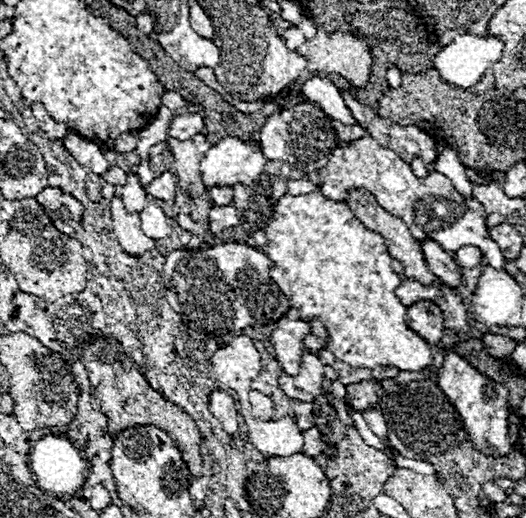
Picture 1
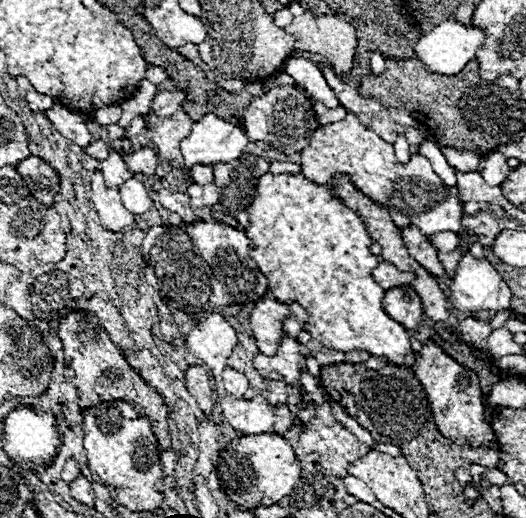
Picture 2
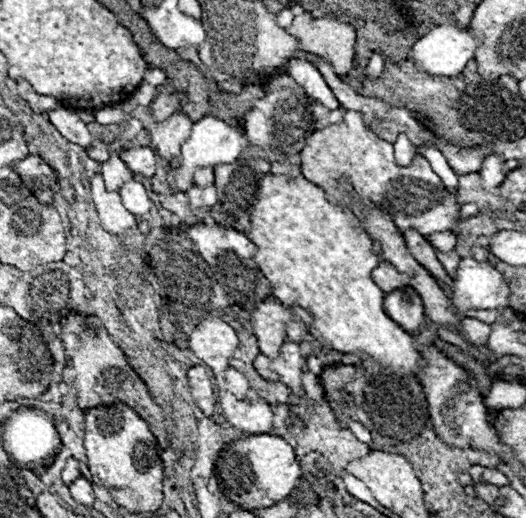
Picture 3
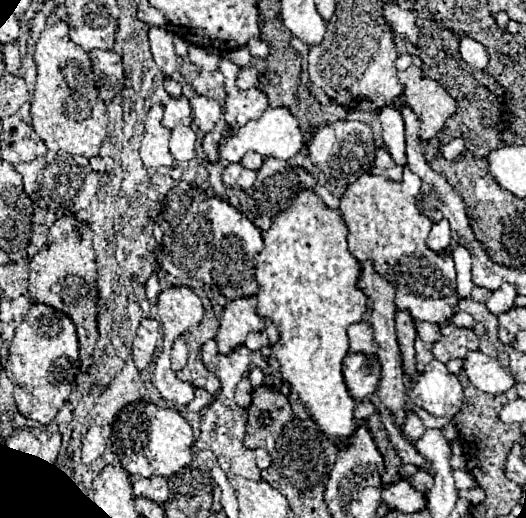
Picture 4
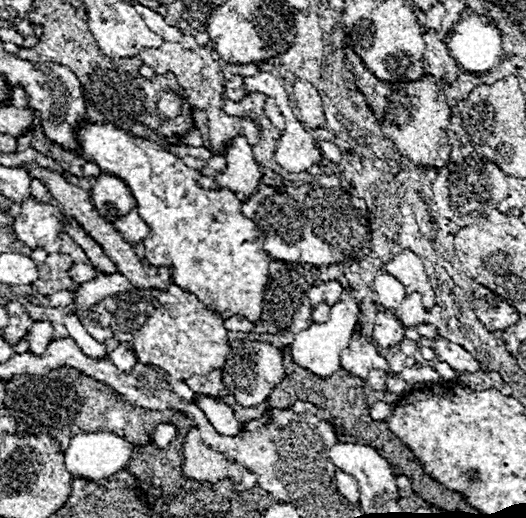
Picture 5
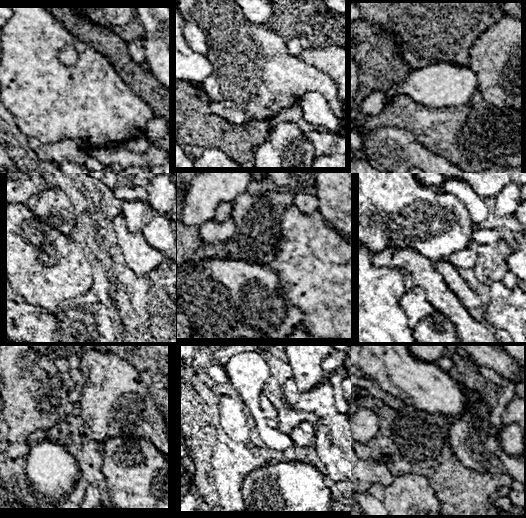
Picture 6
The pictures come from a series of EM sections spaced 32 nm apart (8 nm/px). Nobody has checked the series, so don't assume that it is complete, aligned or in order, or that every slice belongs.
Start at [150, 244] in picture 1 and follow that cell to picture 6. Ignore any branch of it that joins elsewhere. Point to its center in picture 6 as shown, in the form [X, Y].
[141, 259]

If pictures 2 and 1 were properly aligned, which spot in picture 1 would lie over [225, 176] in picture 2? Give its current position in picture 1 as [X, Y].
[244, 199]

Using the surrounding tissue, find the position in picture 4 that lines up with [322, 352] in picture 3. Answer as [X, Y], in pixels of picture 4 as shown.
[268, 369]

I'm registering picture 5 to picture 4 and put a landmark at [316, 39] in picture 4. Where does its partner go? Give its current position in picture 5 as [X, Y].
[336, 452]

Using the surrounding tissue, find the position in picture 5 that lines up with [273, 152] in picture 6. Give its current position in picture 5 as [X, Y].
[264, 372]

